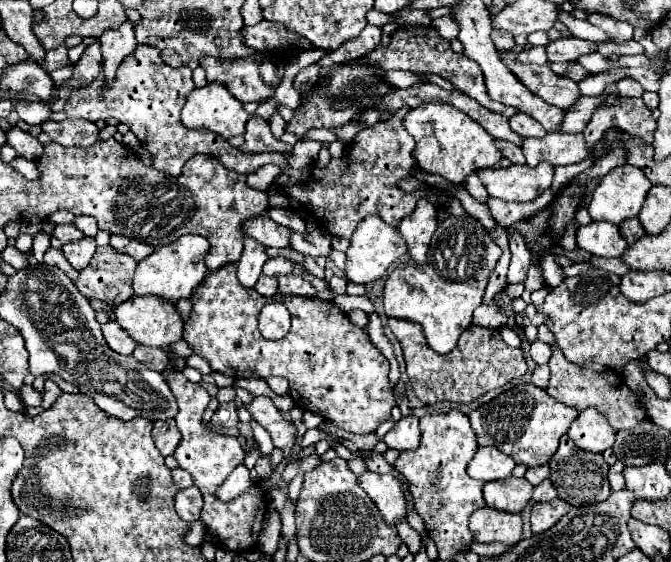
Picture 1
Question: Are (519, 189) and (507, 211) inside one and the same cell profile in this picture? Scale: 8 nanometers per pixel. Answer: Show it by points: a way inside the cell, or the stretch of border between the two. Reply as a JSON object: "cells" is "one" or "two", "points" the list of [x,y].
{"cells":"two","points":[[490,197],[505,202],[527,203],[535,200],[535,198],[538,198],[547,188],[551,187]]}

